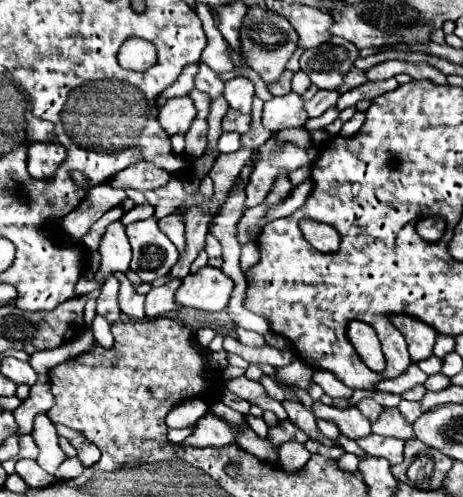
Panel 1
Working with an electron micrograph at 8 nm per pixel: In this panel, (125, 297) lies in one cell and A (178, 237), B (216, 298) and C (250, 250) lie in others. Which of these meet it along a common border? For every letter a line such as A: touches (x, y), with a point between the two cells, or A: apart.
A: apart
B: apart
C: apart

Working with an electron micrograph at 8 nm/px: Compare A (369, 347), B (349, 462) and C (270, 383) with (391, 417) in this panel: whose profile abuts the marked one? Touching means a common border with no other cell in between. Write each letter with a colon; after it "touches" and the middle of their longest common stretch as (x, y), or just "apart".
A: apart
B: apart
C: apart

